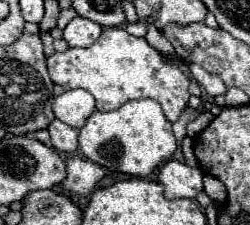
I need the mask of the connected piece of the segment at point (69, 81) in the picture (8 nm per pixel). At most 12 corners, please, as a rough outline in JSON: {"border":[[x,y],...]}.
{"border":[[105,28],[89,48],[47,58],[97,110],[157,100],[177,122],[189,78],[145,38]]}

